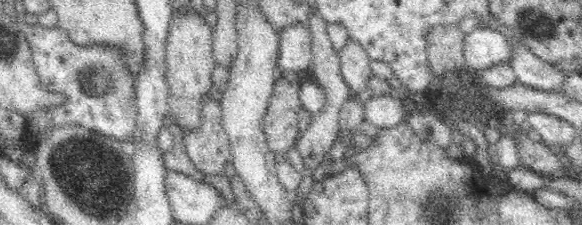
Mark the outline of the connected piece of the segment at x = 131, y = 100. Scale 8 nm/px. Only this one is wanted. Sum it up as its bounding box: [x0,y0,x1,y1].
[21,20,137,153]

